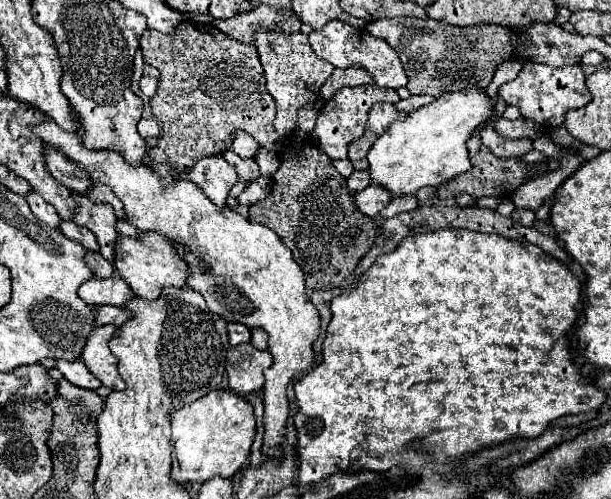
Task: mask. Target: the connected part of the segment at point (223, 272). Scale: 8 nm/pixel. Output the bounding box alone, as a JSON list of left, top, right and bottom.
[30,117,320,455]

